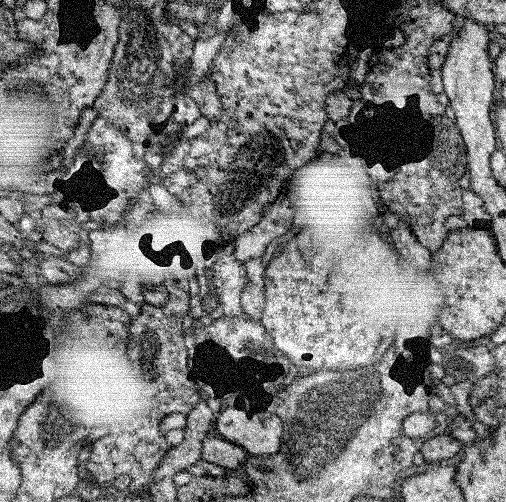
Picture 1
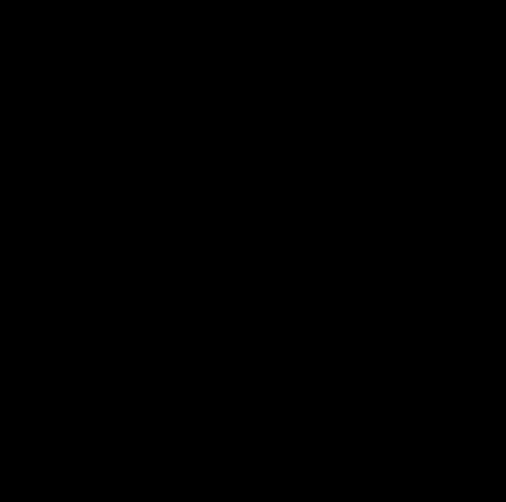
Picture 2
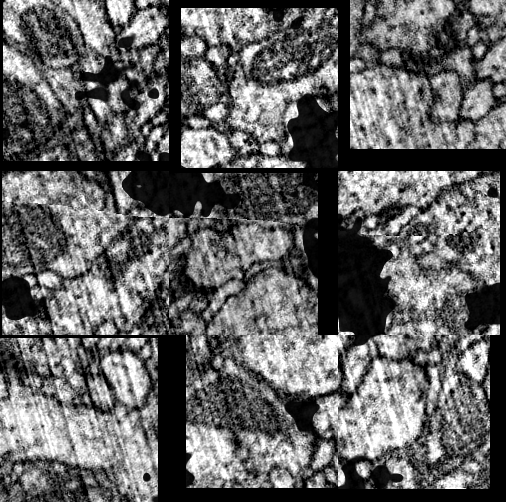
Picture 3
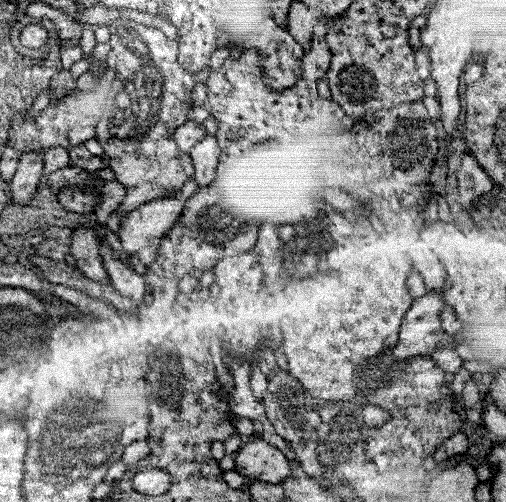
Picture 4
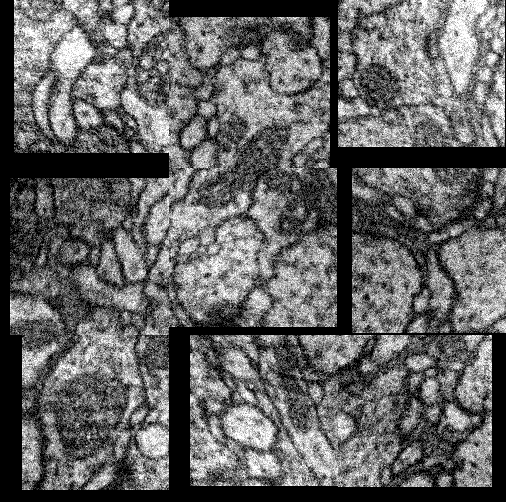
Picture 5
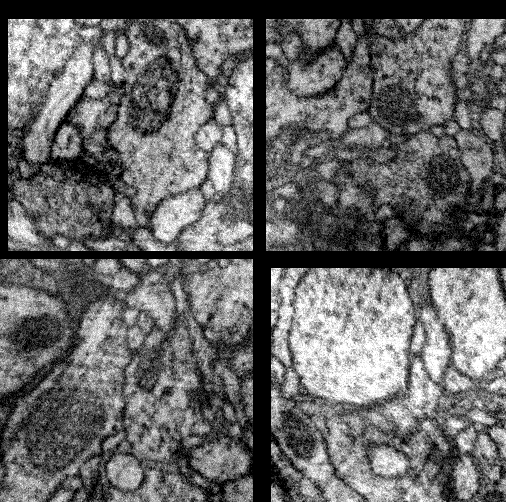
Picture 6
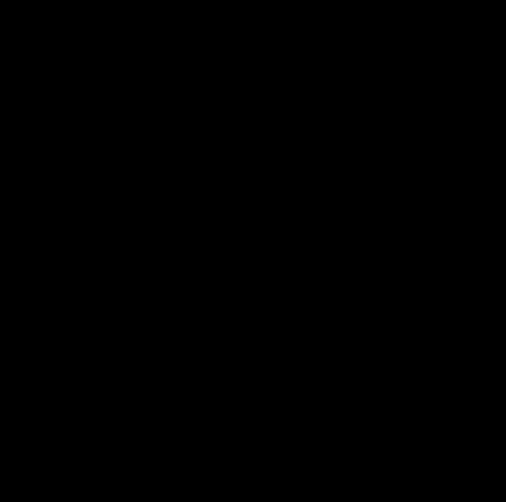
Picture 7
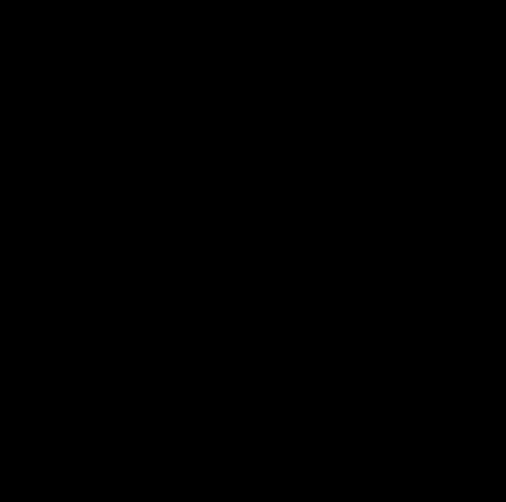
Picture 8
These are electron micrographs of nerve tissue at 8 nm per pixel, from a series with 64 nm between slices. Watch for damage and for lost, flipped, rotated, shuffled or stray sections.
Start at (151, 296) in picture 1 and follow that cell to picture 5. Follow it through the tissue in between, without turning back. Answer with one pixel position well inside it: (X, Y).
(134, 266)

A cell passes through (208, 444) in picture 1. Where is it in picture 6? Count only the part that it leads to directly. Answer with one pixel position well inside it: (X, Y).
(247, 496)

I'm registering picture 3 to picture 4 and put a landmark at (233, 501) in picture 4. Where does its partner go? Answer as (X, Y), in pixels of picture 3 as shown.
(69, 383)

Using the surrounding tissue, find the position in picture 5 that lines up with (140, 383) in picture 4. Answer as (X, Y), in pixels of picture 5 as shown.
(133, 353)

